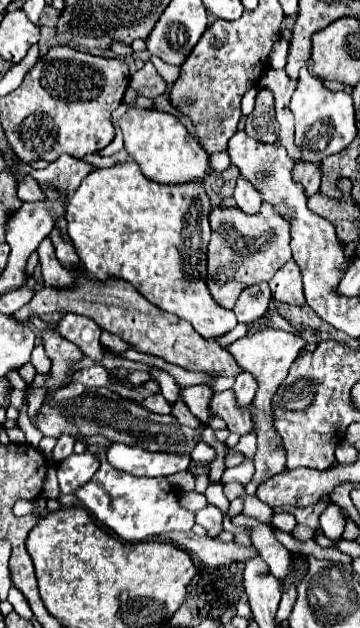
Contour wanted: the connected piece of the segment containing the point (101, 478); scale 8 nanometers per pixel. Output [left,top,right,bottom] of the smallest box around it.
[74,445,194,542]

